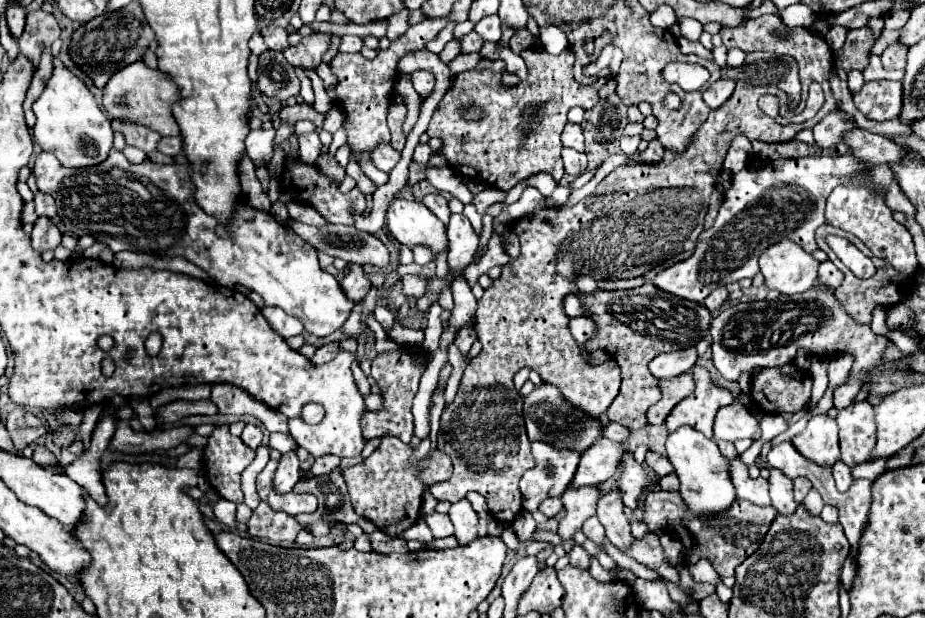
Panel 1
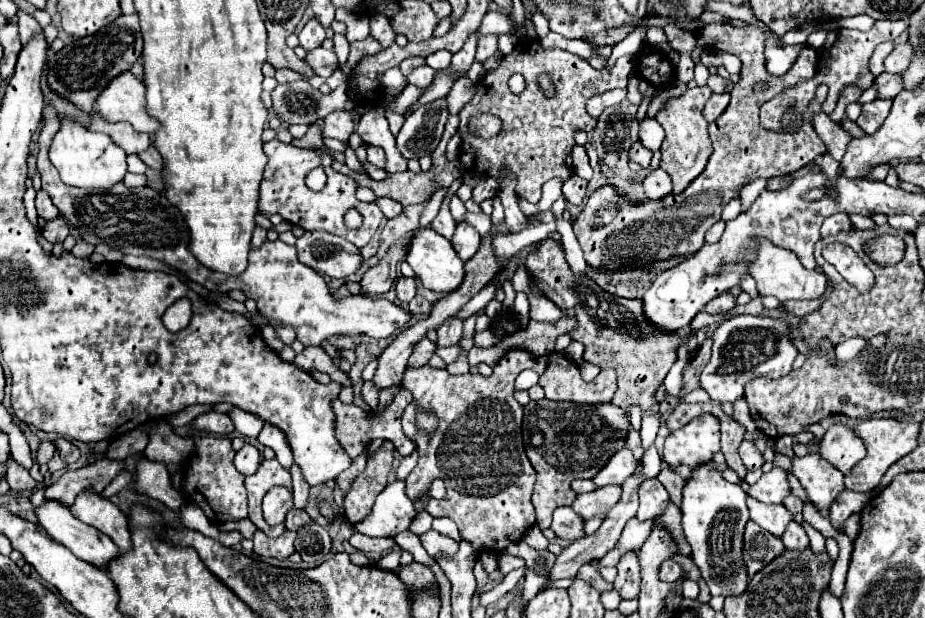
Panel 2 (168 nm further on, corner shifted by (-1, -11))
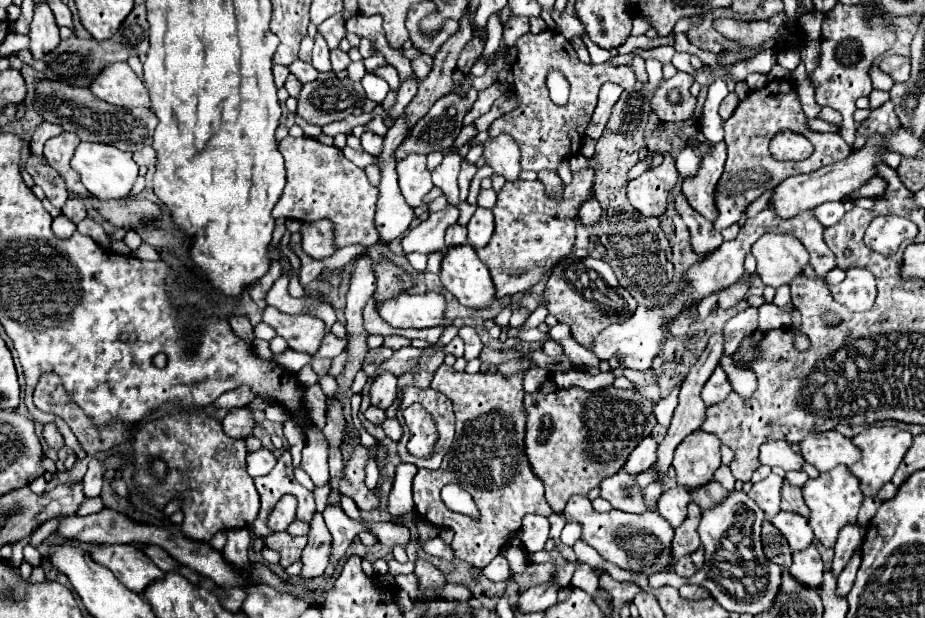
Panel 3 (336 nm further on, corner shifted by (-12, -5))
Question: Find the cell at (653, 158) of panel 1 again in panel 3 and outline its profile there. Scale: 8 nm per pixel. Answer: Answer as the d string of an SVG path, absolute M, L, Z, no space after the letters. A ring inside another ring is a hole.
M678 194L676 198L676 208L680 208L680 216L686 222L688 230L690 230L690 242L692 242L692 250L698 254L698 258L706 258L708 254L712 254L714 250L718 250L722 246L722 236L718 230L714 230L712 224L708 224L708 220L702 220L702 216L698 212L692 212L688 206L688 202L684 200L684 194Z

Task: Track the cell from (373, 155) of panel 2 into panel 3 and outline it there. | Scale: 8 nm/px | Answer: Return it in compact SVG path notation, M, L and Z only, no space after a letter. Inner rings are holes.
M366 130L366 132L360 136L360 144L362 144L362 150L364 150L364 152L376 156L376 154L380 154L380 148L382 148L382 144L384 144L384 138L380 138L378 134Z

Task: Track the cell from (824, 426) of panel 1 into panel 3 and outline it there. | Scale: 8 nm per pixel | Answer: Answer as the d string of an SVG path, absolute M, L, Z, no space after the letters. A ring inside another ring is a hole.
M836 466L832 472L824 472L816 480L808 480L802 488L802 494L804 494L804 504L810 508L808 524L816 536L816 540L824 548L834 548L838 532L846 524L856 524L856 514L864 500L858 480L854 476L850 476L846 466Z

